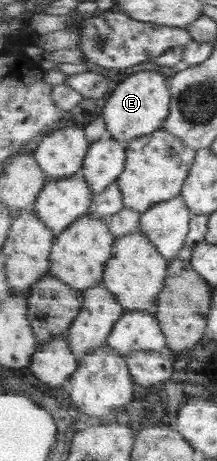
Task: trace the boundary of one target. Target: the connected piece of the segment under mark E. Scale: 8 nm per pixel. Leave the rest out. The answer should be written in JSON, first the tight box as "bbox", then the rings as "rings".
{"bbox":[102,68,172,145],"rings":[[[152,68],[131,74],[125,78],[106,98],[102,116],[112,133],[112,137],[119,143],[127,145],[132,139],[142,135],[151,135],[154,131],[164,127],[170,114],[172,91],[169,77],[161,71]]]}

